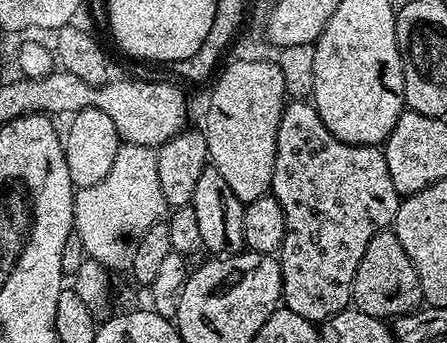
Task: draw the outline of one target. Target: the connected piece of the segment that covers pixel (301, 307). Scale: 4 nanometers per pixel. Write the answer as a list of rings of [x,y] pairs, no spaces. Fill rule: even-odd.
[[[296,98],[285,107],[282,122],[278,126],[278,146],[274,158],[274,174],[272,175],[270,192],[282,206],[284,225],[286,226],[286,234],[282,238],[282,246],[278,253],[280,273],[282,274],[283,307],[294,310],[294,314],[302,314],[302,318],[313,322],[329,320],[334,314],[338,314],[342,309],[352,304],[354,274],[358,270],[358,262],[362,262],[362,254],[366,254],[366,246],[370,242],[370,238],[374,238],[374,234],[385,231],[395,221],[396,212],[400,209],[402,194],[394,186],[394,178],[390,178],[390,166],[386,166],[386,158],[379,147],[371,144],[347,144],[334,138],[334,134],[330,134],[330,130],[326,130],[326,126],[317,114],[315,107],[303,99]]]

